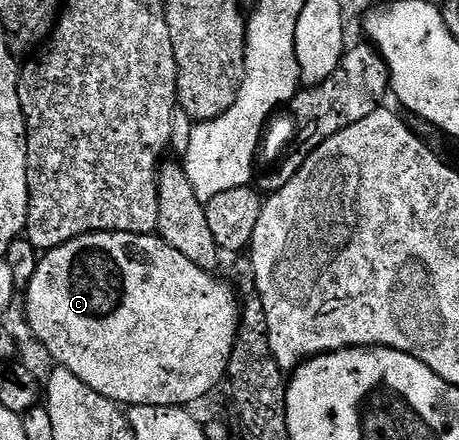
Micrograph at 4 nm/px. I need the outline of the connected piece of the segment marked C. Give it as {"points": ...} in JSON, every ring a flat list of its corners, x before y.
{"points":[[90,232,84,236,73,238,61,246,44,251,43,261,35,268,31,281,27,284,27,324,31,332,43,343,43,348,55,359,54,363,67,368,81,382,85,382,97,394,105,394,105,398,114,400,120,406,157,406,158,408,177,408,192,406,203,400,218,384,224,383,227,374,227,363,233,354,233,346,239,329,241,300,236,289,230,283,218,280,215,272,201,270,201,266,193,266,185,254,173,250,157,234,142,232]]}

